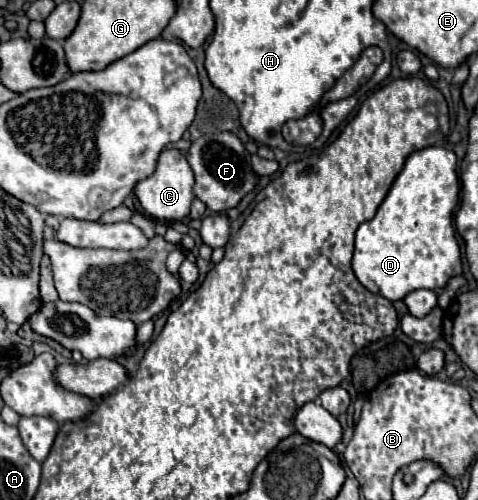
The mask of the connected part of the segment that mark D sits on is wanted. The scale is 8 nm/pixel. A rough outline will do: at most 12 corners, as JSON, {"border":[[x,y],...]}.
{"border":[[414,151],[352,269],[400,301],[462,275],[454,151]]}

